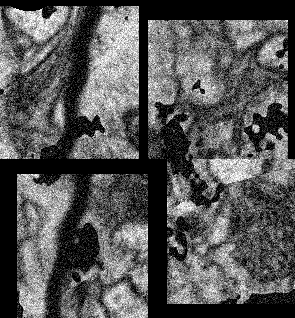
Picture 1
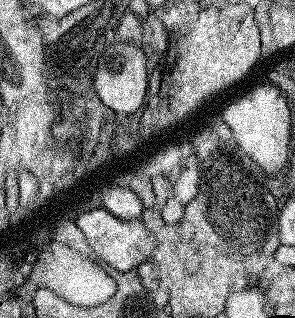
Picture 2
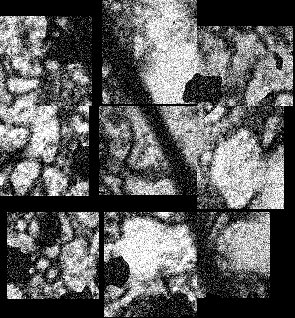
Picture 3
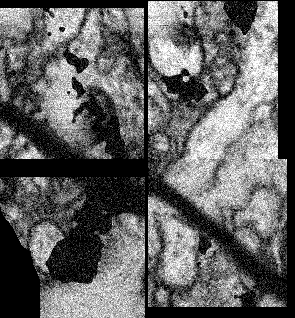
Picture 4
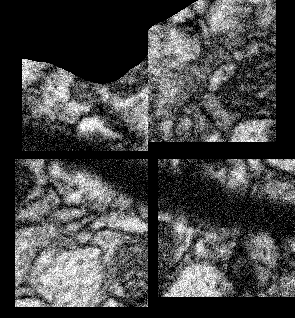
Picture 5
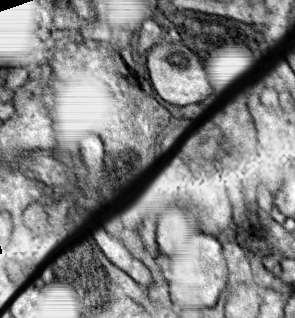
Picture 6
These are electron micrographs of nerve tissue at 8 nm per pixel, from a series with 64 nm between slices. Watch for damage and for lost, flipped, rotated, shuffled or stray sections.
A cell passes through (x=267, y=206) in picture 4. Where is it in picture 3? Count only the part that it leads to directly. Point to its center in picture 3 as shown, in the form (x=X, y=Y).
(x=26, y=174)

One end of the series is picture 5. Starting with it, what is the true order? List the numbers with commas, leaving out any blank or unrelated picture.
5, 3, 6, 2, 1, 4

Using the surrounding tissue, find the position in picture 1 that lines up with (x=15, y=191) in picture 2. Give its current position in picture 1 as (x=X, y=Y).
(x=24, y=221)

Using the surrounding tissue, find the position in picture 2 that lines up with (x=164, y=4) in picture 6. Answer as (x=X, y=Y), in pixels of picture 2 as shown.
(x=107, y=4)

